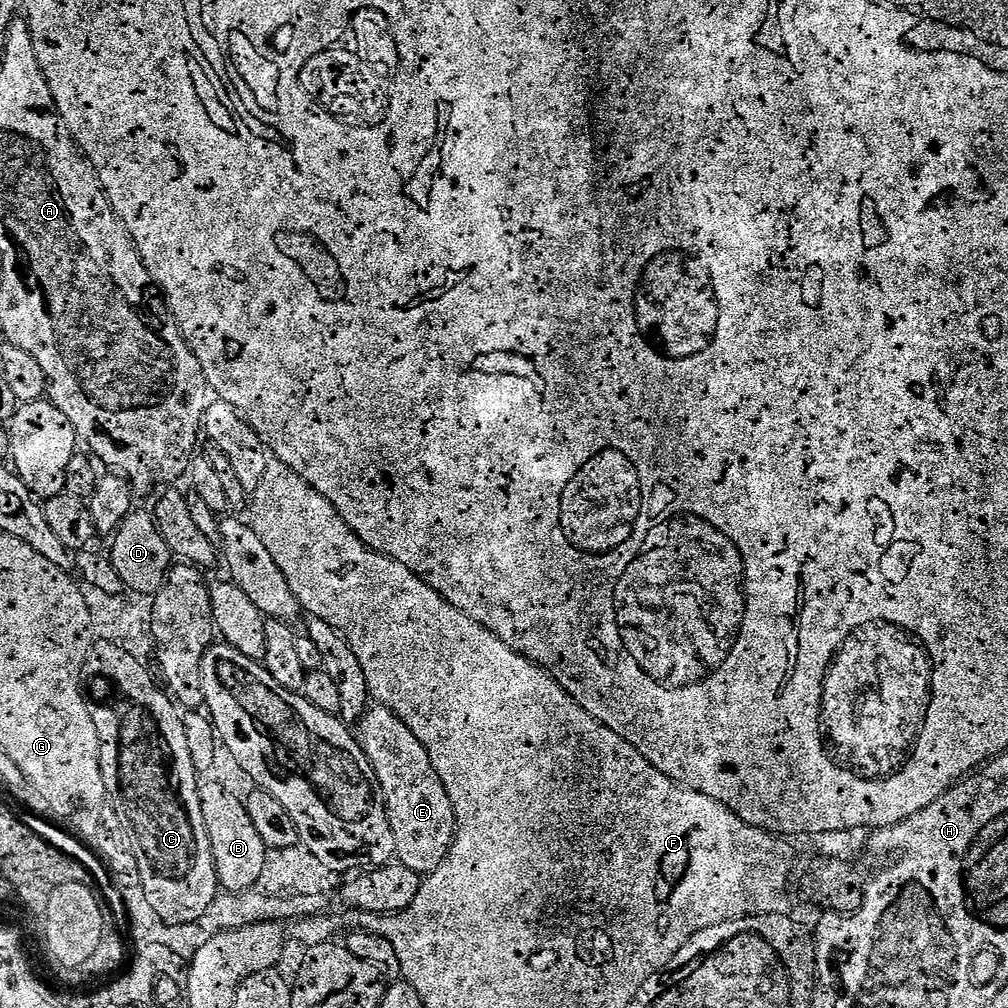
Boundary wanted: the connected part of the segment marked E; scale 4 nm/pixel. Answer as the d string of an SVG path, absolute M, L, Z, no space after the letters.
M383 706L369 707L360 717L354 735L374 770L384 796L390 830L394 834L395 859L420 873L421 877L431 876L438 866L442 866L452 849L456 815L450 794L446 794L446 786L442 786L442 778L438 778L434 762L430 762L430 754L426 754L426 746L414 738L410 726L406 726L402 718Z

